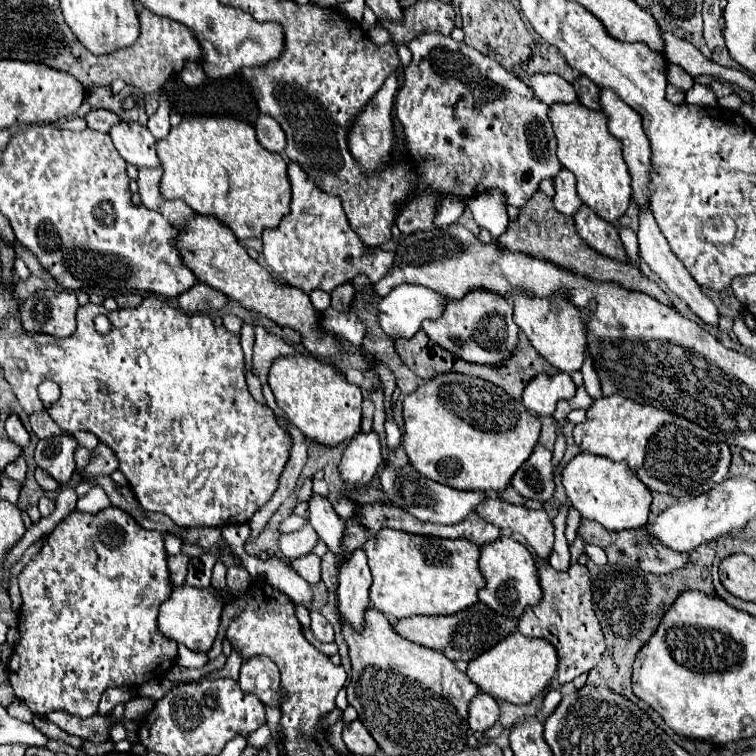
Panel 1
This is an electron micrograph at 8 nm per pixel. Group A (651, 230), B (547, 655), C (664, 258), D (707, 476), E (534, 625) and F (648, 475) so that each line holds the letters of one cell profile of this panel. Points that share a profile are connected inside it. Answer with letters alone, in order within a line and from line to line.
A C
B
D F
E

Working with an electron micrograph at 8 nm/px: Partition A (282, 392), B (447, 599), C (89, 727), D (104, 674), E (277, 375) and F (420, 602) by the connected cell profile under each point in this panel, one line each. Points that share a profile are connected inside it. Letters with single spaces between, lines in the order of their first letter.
A E
B F
C
D

